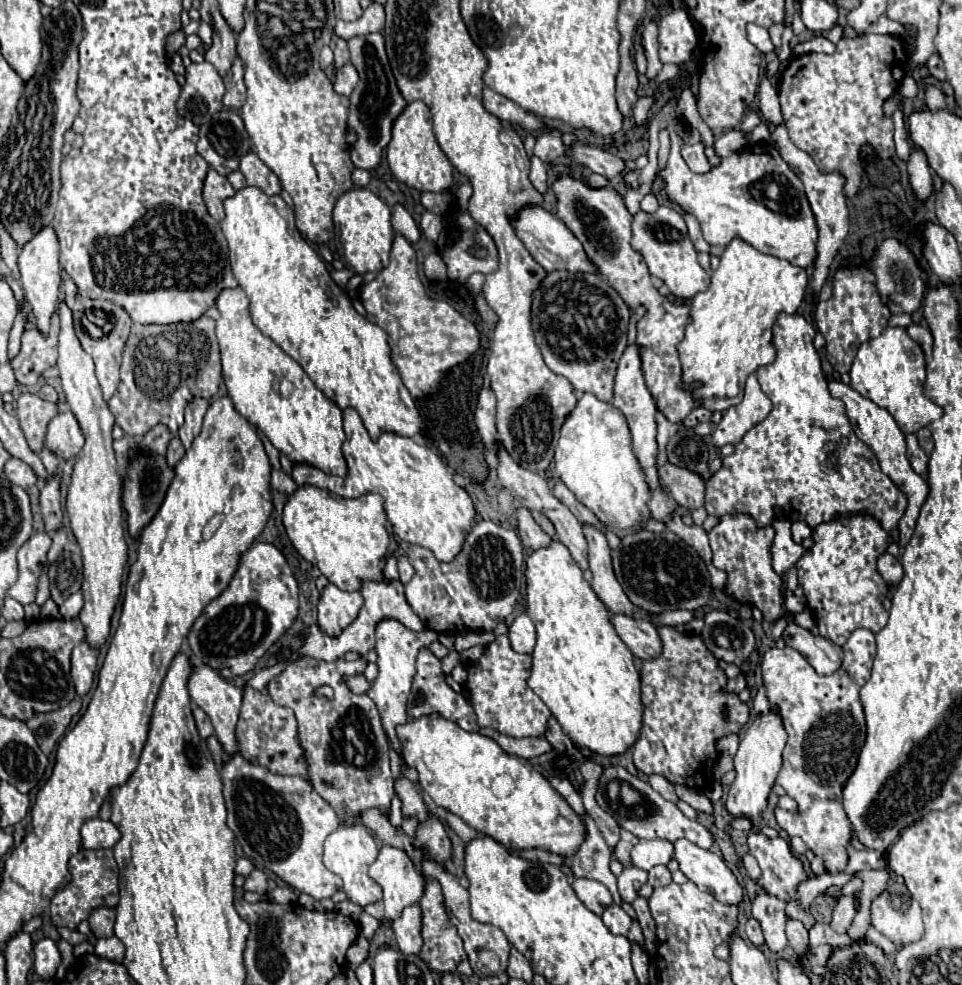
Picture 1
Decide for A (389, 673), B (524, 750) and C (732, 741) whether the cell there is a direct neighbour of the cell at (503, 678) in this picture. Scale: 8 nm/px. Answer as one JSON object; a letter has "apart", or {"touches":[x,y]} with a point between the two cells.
{"A":"apart","B":{"touches":[520,737]},"C":"apart"}

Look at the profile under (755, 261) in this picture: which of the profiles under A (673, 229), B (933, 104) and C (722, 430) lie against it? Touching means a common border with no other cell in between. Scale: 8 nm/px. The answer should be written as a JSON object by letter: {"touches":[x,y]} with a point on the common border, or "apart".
{"A":{"touches":[704,290]},"B":"apart","C":{"touches":[743,393]}}

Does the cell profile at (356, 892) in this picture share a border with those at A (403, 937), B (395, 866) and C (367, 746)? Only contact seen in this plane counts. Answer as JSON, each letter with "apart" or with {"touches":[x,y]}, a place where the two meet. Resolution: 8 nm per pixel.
{"A":"apart","B":{"touches":[371,877]},"C":{"touches":[349,824]}}

